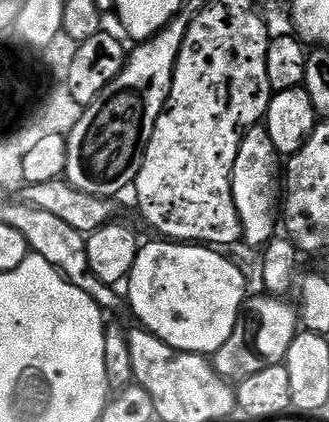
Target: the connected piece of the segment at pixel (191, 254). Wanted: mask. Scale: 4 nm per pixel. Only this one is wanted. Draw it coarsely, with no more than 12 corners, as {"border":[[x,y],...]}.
{"border":[[199,243],[141,244],[126,278],[139,328],[211,355],[244,273]]}

